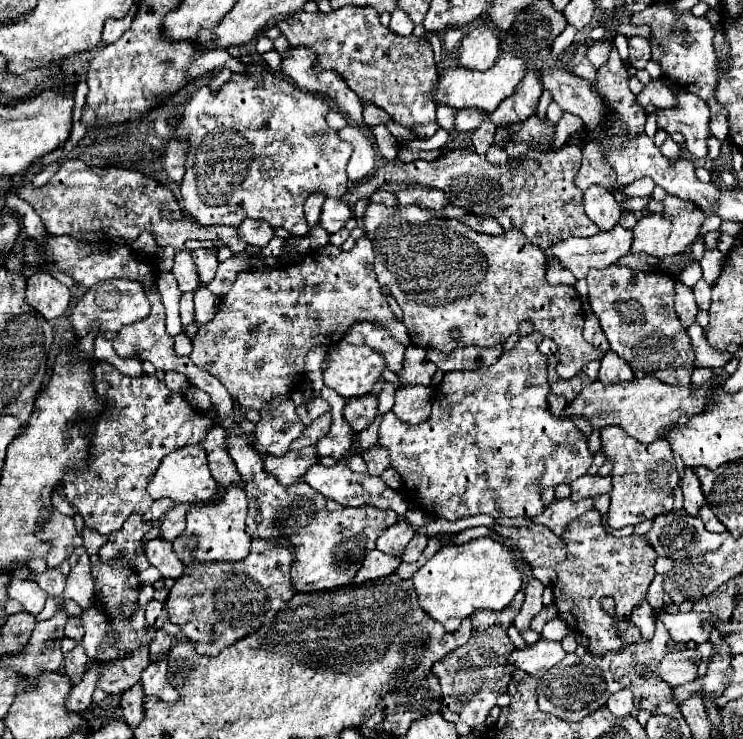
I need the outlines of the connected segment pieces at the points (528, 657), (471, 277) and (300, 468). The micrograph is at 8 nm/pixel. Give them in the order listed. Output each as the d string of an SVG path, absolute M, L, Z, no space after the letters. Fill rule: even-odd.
M539 638L535 644L527 644L523 650L515 648L511 652L509 662L515 668L519 668L535 678L541 678L547 670L551 670L563 658L565 658L565 652L559 650L559 642Z
M369 202L367 204L367 210L363 214L363 224L365 224L365 234L367 238L371 238L373 242L373 250L375 250L375 274L377 274L377 282L387 288L387 292L397 300L397 304L401 306L403 310L403 324L407 326L409 330L409 336L411 336L411 342L413 346L421 346L421 348L435 348L439 352L451 352L459 346L481 346L481 348L487 348L487 346L495 346L495 344L503 344L511 334L517 332L517 326L519 322L523 320L531 320L533 322L533 328L537 332L541 332L543 336L551 338L557 348L559 348L559 362L557 362L557 374L563 378L563 380L569 380L573 378L575 374L581 372L581 368L591 362L591 360L601 360L603 358L603 352L601 350L595 350L595 346L589 346L585 340L583 340L583 304L581 304L581 298L577 294L577 290L573 286L551 286L547 284L545 280L545 268L543 268L543 250L535 244L531 244L525 234L521 230L509 230L509 232L503 232L501 236L485 236L485 234L477 234L475 230L469 230L465 224L457 222L457 220L447 220L447 218L437 218L435 214L431 214L429 210L421 210L419 206L397 206L397 208L387 208L383 204L377 204L377 202ZM451 328L459 328L461 336L459 340L455 340L451 336Z
M315 446L301 448L299 452L287 452L279 458L263 456L263 466L267 468L267 474L277 478L277 482L283 486L291 486L293 482L301 480L305 470L309 470L315 462Z

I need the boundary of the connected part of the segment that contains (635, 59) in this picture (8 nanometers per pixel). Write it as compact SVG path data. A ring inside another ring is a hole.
M643 36L629 38L629 64L635 68L645 68L649 62L649 40Z

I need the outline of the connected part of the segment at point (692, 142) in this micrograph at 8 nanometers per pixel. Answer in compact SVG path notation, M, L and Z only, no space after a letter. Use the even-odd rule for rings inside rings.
M681 90L677 92L677 108L671 110L657 110L657 126L669 134L681 132L687 142L687 150L697 156L707 156L707 138L711 136L709 130L709 106L695 94Z

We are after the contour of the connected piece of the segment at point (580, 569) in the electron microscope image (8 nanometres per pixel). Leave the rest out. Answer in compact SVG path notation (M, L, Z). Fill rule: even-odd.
M589 510L587 514L571 522L561 540L567 546L567 558L555 568L557 580L553 584L555 608L559 618L569 626L569 630L587 636L587 652L591 654L625 650L627 642L619 640L615 618L629 618L631 610L645 600L647 586L655 578L653 562L657 554L653 546L645 542L643 536L631 534L625 538L615 538L605 534L597 510ZM607 596L617 604L615 616L609 616L601 608L601 600Z

